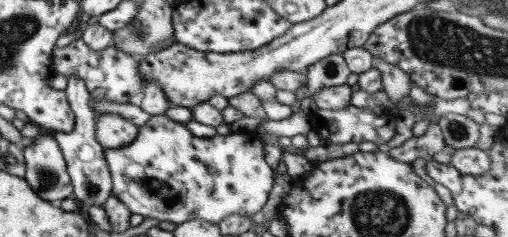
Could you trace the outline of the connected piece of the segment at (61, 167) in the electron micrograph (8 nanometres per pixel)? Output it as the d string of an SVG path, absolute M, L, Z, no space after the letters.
M41 130L35 142L24 147L25 180L40 195L53 204L72 197L73 187L67 163L54 132Z

